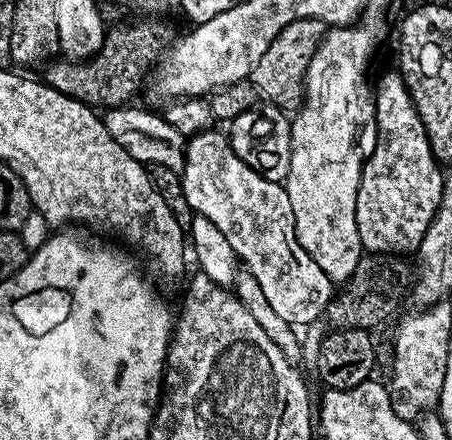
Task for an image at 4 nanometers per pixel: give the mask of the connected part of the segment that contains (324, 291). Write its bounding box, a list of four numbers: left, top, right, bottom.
[180,128,336,328]

